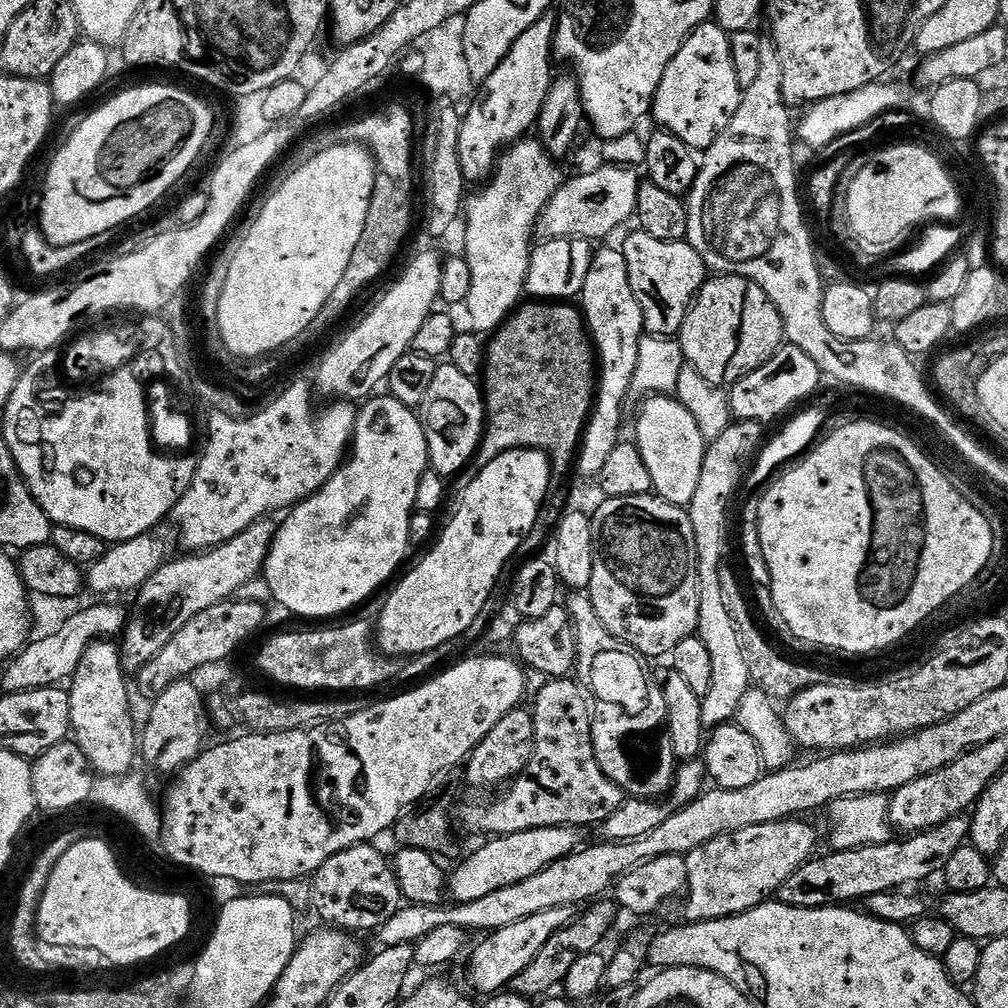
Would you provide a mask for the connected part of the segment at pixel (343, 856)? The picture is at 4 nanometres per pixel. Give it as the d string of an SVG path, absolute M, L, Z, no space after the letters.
M375 843L356 844L334 854L314 874L311 907L316 907L325 925L353 934L379 930L402 907L402 897L393 861L376 849Z

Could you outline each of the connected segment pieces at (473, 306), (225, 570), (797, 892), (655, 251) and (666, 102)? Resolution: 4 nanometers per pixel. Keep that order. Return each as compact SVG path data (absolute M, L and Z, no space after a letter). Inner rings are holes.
M539 139L518 140L496 161L496 171L492 173L492 179L479 190L473 191L476 192L473 196L471 193L467 197L466 220L468 216L468 225L464 228L462 256L472 268L472 281L466 309L468 308L468 316L472 319L471 327L477 333L495 333L496 329L512 315L525 295L524 283L534 247L534 229L542 210L550 202L550 198L554 198L554 194L560 189L562 183L560 168L556 164L559 163L545 150Z
M265 518L254 522L238 538L222 542L222 546L209 548L207 552L181 555L181 560L169 559L139 588L138 596L144 604L153 604L156 616L153 620L129 619L123 633L122 659L129 669L139 670L151 665L153 658L166 646L173 632L182 630L194 614L210 610L210 606L221 604L235 597L236 591L264 571L264 563L276 537L277 521Z
M956 816L945 824L923 834L912 834L907 838L893 839L886 844L871 844L868 848L855 848L838 852L829 851L829 856L807 860L786 882L782 882L778 893L781 904L792 904L795 908L826 908L844 906L849 902L863 902L870 894L882 894L893 890L904 890L916 886L919 880L928 880L932 875L943 873L946 862L969 839L969 821Z
M633 230L622 243L622 251L626 258L626 270L630 274L630 290L634 290L634 298L638 306L642 306L645 333L653 337L672 338L679 333L684 319L690 309L692 301L699 294L705 280L709 279L710 269L704 259L694 250L692 245L679 240L678 242L662 242L662 238L650 238L650 234Z
M715 22L698 25L686 38L686 42L674 54L670 66L666 66L666 74L662 74L662 82L658 86L655 98L652 99L651 119L656 119L661 129L686 142L693 150L706 150L730 126L730 118L738 114L741 87L738 74L734 74L734 60L730 58L729 33Z

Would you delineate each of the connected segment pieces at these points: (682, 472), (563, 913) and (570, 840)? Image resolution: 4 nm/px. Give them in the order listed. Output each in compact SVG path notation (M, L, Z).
M649 395L643 402L640 417L636 420L634 443L642 454L642 462L646 462L646 470L650 470L655 495L671 504L687 506L691 504L694 490L698 490L702 478L706 447L702 430L698 430L690 410L671 395Z
M554 906L550 910L541 910L531 918L522 918L522 922L514 922L514 926L506 926L502 930L485 935L476 949L473 947L472 961L468 964L468 980L484 994L500 994L511 985L512 981L534 962L538 950L546 946L546 941L558 930L570 926L570 922L578 915L573 906Z
M561 826L535 828L518 834L489 839L473 856L466 857L465 855L459 861L461 864L453 872L451 870L450 879L447 881L447 891L450 896L453 896L451 899L455 903L465 904L474 902L474 898L494 894L494 890L502 890L502 886L514 886L514 882L531 878L532 875L546 870L554 862L571 856L581 847L580 832L581 829L576 826Z

